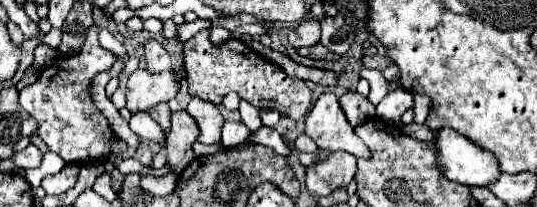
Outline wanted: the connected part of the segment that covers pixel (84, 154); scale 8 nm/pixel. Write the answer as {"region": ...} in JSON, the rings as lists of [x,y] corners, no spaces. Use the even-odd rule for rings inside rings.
{"region":[[[90,26],[78,54],[58,58],[50,68],[38,74],[34,84],[28,84],[20,90],[22,108],[38,122],[38,136],[44,140],[50,152],[60,154],[68,164],[84,166],[90,162],[108,160],[112,154],[122,156],[128,150],[128,144],[114,134],[106,116],[90,98],[90,84],[96,74],[110,70],[116,62],[118,56],[100,46],[98,28]]]}

